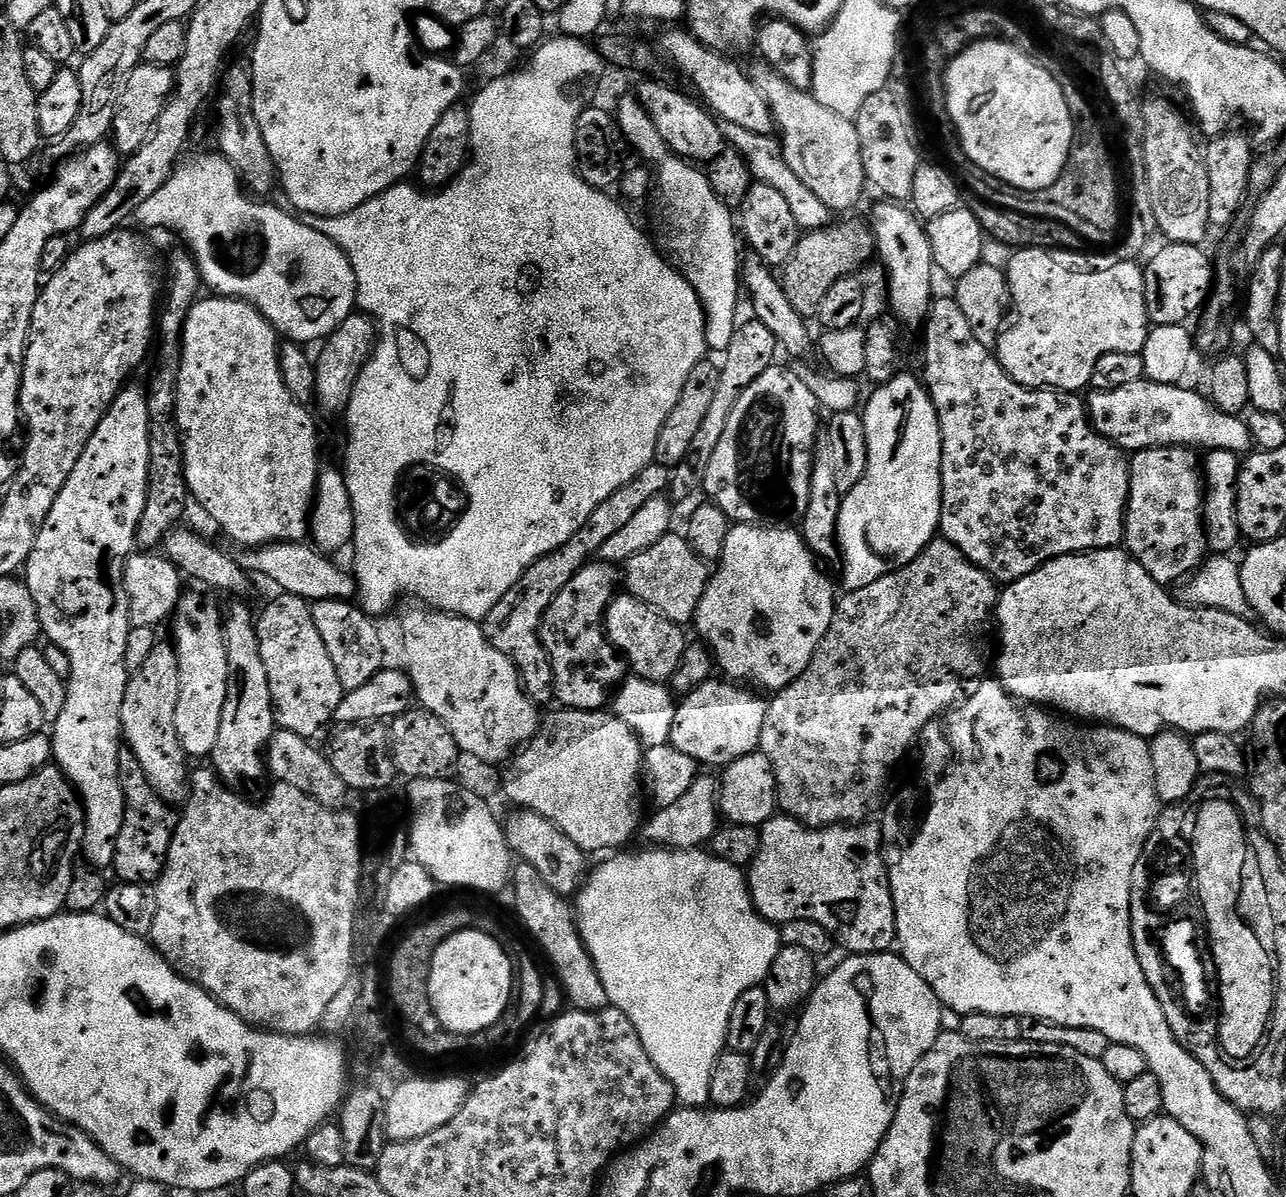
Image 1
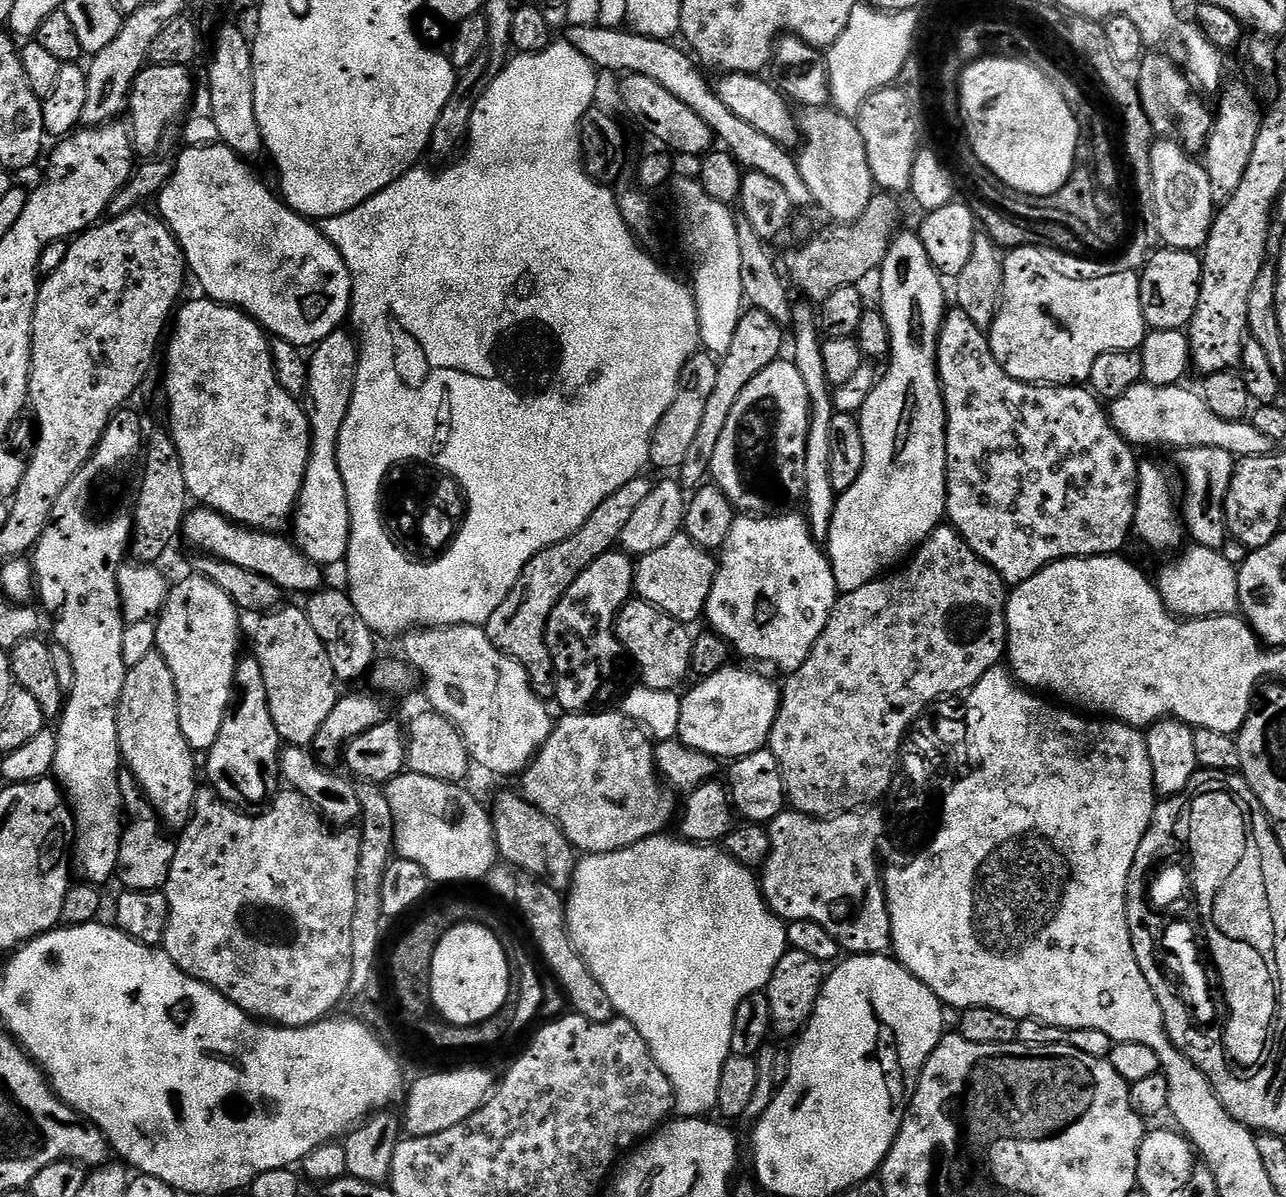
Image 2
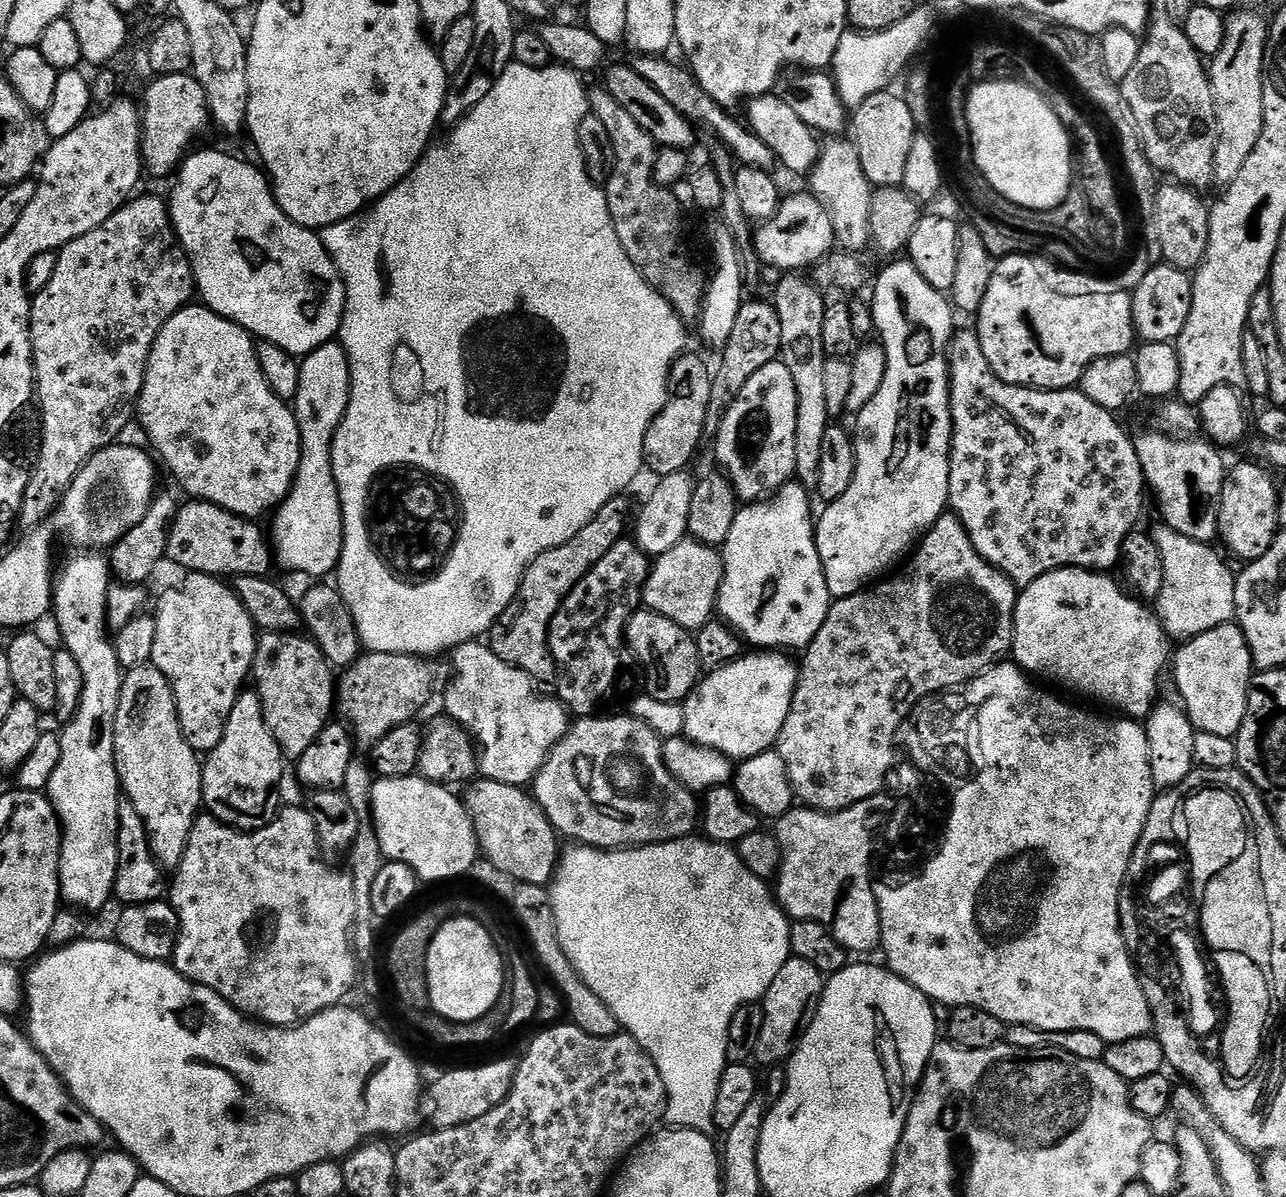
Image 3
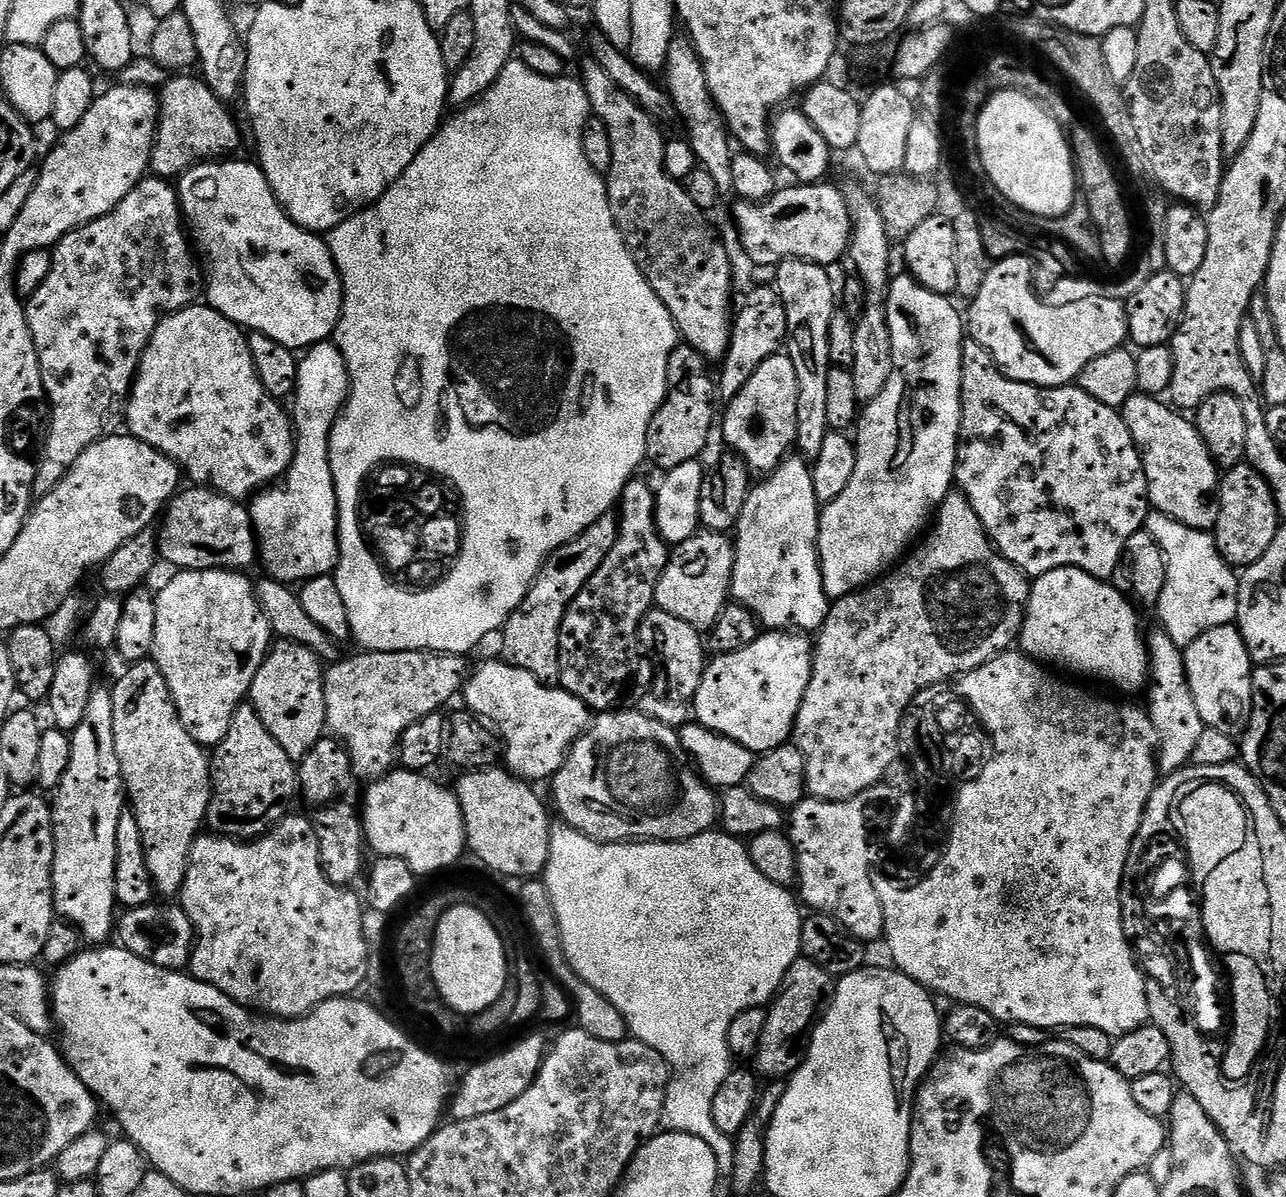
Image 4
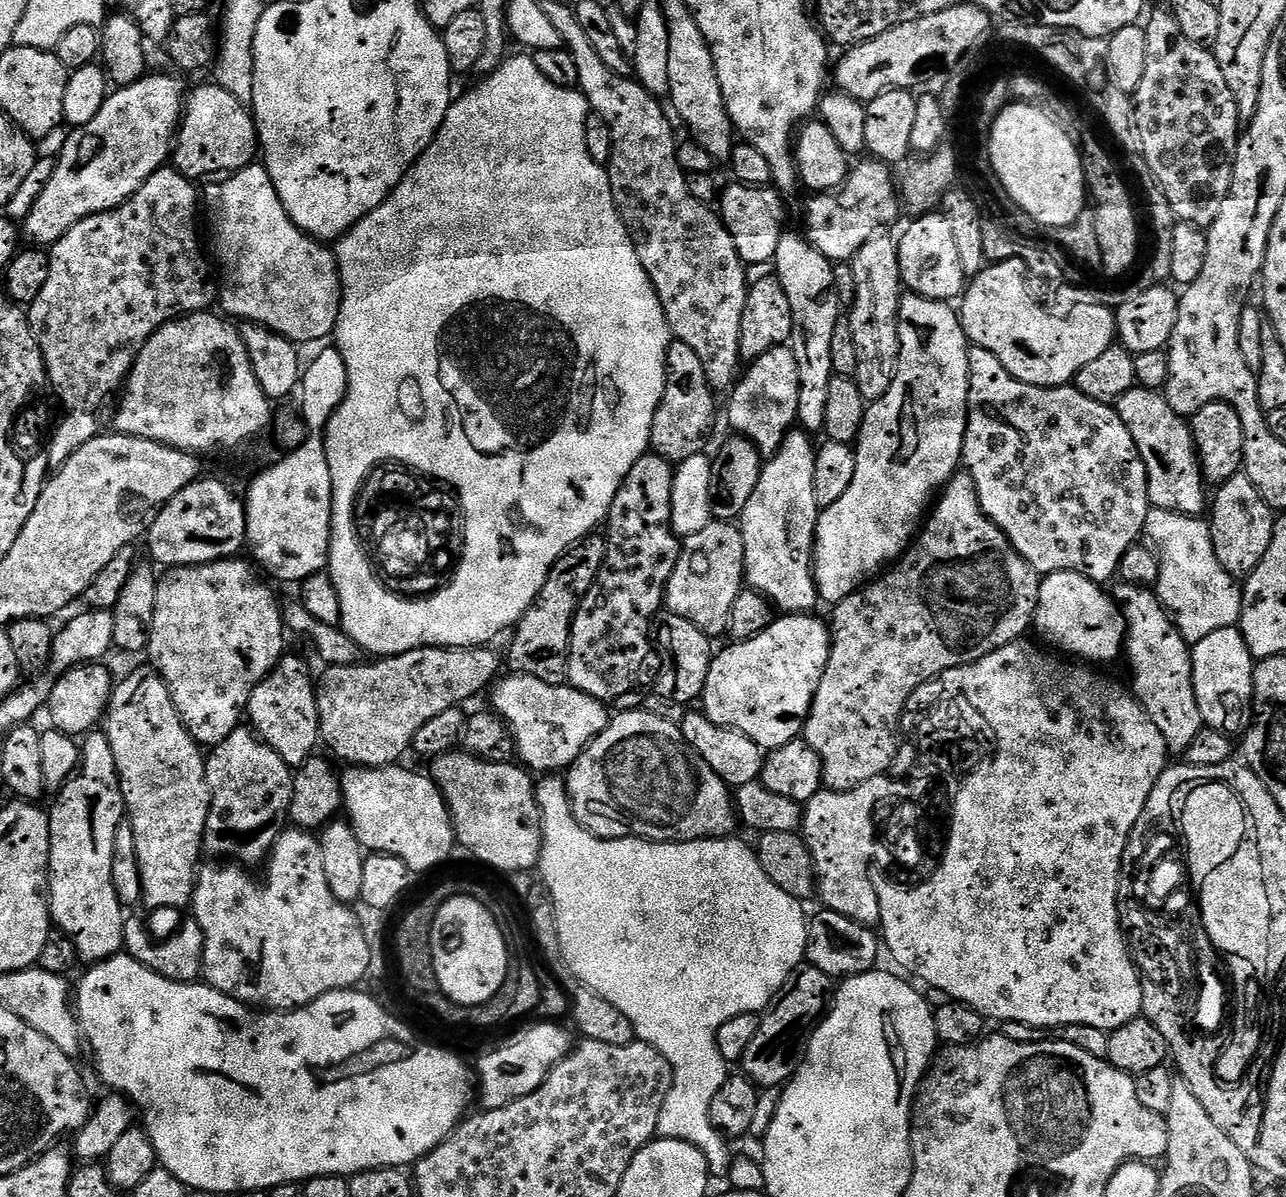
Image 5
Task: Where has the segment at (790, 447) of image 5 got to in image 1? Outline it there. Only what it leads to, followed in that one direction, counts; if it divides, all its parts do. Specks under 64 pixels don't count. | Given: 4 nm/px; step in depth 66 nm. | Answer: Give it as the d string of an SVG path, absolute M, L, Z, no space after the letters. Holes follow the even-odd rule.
M754 524L729 527L724 549L708 577L694 621L694 629L701 636L697 637L706 642L715 667L719 671L721 668L729 681L743 682L756 690L765 688L768 694L775 694L790 686L790 682L798 679L806 666L810 666L826 630L830 630L838 599L837 593L832 593L831 582L820 573L819 567L821 565L804 545L803 535L795 527Z

